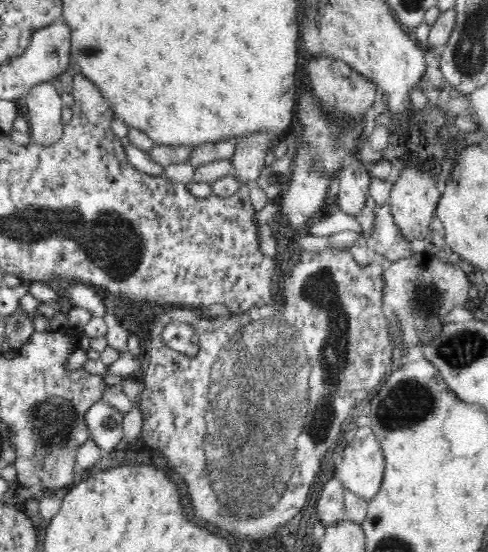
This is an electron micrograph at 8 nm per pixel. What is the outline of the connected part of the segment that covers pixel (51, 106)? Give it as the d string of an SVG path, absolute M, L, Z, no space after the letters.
M48 81L33 86L30 92L24 96L21 103L26 108L27 123L29 130L31 130L28 133L32 141L42 143L42 145L49 145L61 137L65 127L64 122L62 122L62 106L64 106L64 103L62 103L62 97L56 90L56 82Z

